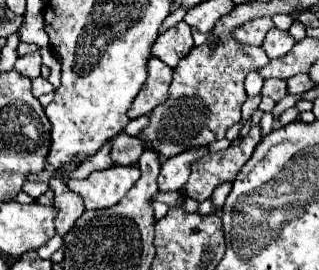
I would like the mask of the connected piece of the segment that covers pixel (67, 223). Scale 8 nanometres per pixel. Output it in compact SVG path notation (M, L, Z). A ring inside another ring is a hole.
M52 179L50 187L54 189L54 205L58 207L58 217L56 217L56 233L64 235L72 225L76 223L76 217L84 213L84 201L80 201L80 195L72 193L62 181Z

